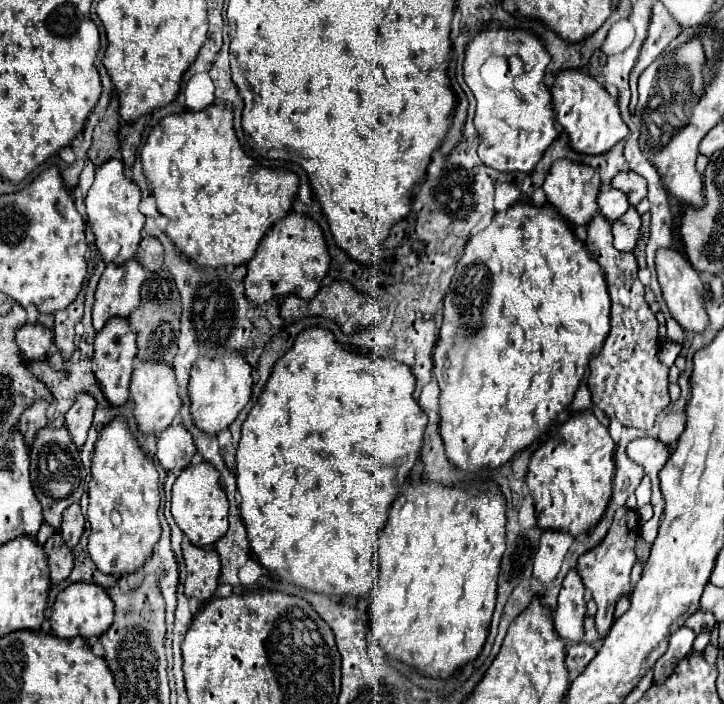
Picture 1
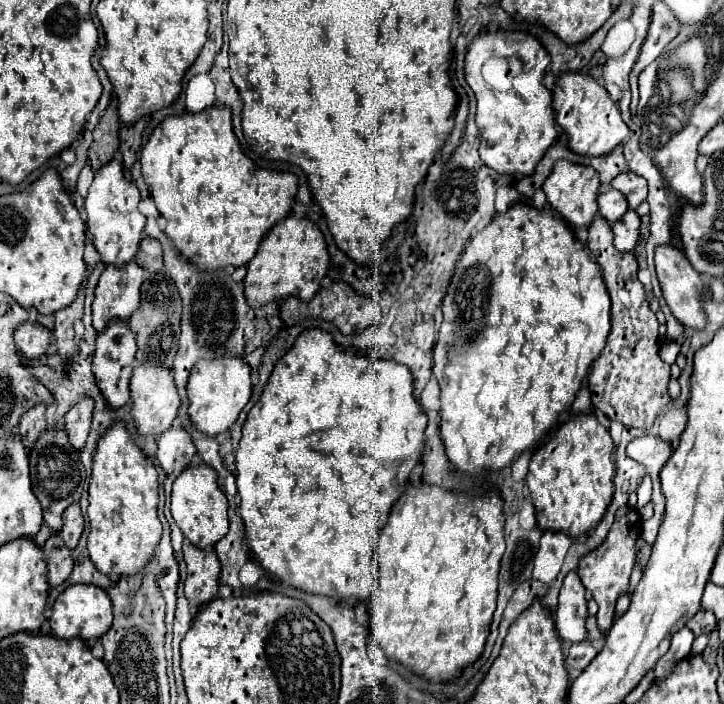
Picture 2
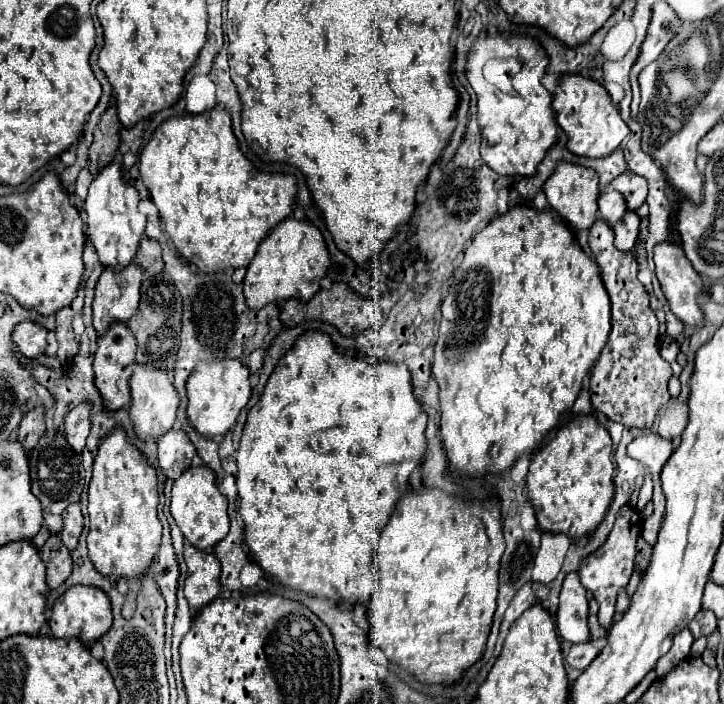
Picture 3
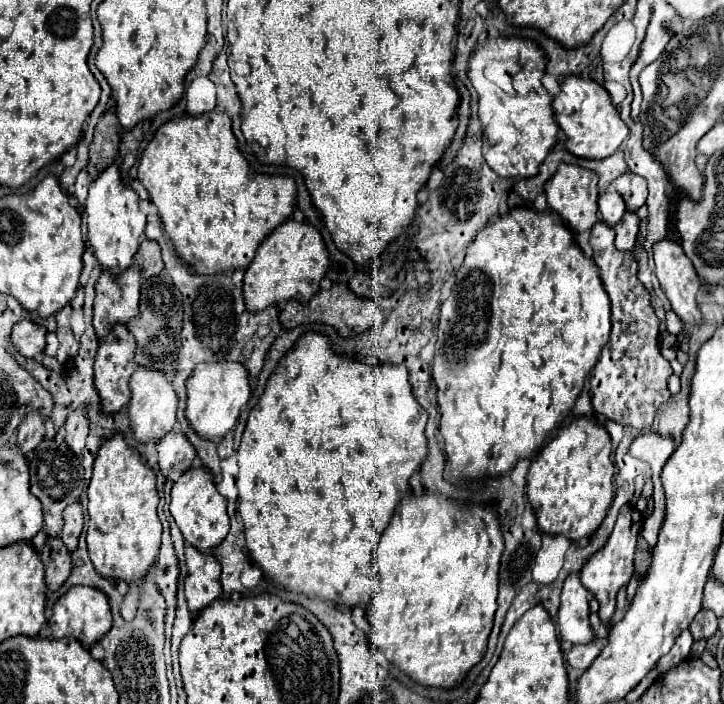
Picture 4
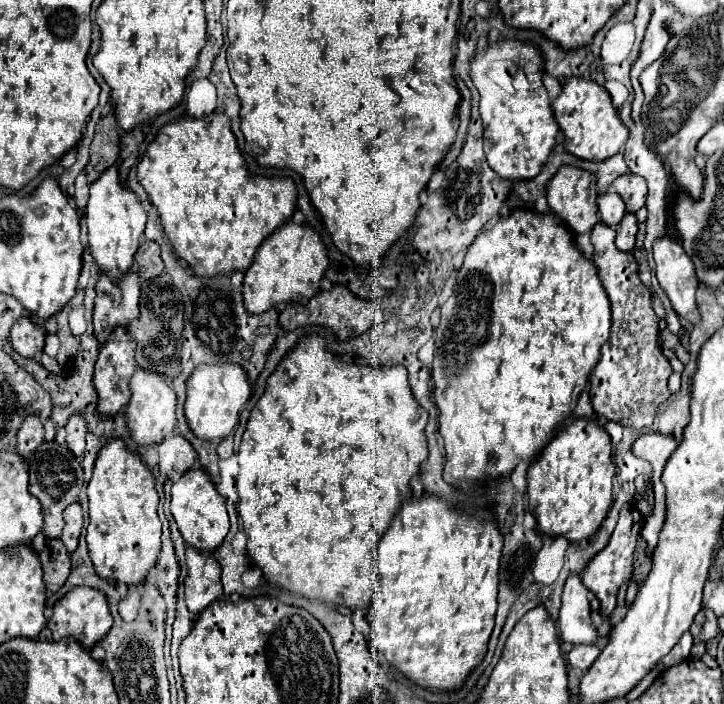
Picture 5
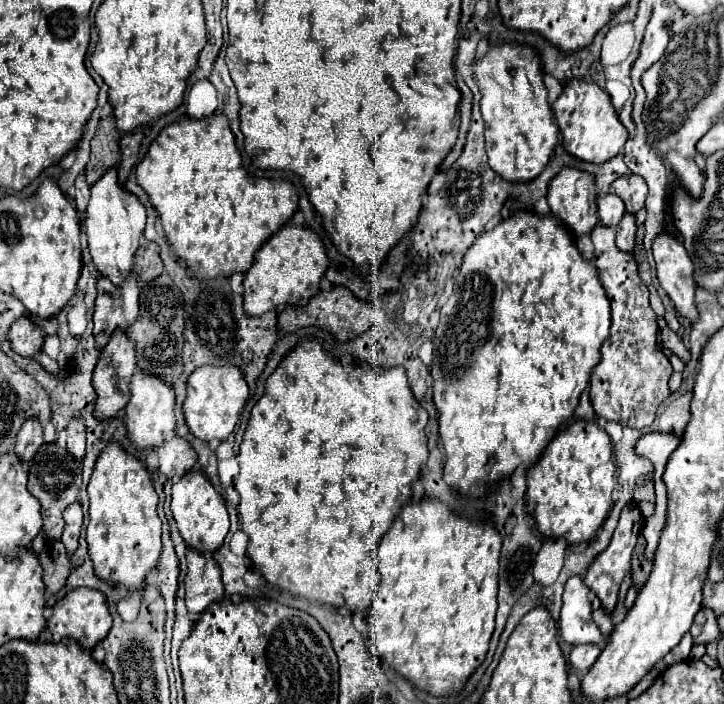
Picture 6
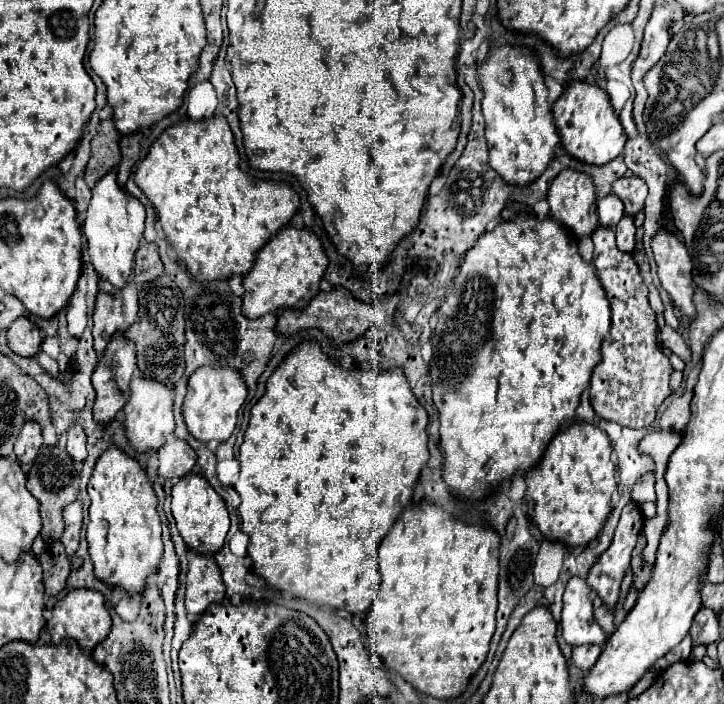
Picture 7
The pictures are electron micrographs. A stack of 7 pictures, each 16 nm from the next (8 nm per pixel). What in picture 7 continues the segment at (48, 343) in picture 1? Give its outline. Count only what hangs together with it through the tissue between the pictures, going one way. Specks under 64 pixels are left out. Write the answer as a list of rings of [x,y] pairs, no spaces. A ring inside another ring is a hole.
[[[20,316],[8,328],[6,338],[8,338],[8,346],[12,352],[16,352],[18,356],[32,358],[40,352],[40,346],[44,342],[44,332],[38,332],[38,328],[26,316]]]

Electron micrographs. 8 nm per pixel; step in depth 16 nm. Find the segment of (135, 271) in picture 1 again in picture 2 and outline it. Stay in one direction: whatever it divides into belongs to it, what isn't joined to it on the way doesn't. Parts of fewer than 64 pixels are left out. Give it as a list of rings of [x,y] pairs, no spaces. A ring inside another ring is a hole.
[[[134,260],[124,264],[124,268],[106,268],[102,272],[92,304],[96,332],[102,332],[112,318],[130,318],[140,304],[142,282],[144,270]]]

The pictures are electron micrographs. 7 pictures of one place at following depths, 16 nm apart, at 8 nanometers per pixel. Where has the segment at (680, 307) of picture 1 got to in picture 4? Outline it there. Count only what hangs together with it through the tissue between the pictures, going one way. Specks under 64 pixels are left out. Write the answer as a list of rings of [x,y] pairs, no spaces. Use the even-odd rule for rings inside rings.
[[[670,240],[658,242],[654,246],[654,262],[656,262],[656,276],[660,280],[660,286],[666,294],[666,298],[670,300],[672,312],[690,326],[702,324],[702,312],[696,302],[696,294],[702,288],[702,280],[696,276],[696,270],[692,266],[692,262],[686,258],[682,246],[678,246],[676,242],[670,242]]]

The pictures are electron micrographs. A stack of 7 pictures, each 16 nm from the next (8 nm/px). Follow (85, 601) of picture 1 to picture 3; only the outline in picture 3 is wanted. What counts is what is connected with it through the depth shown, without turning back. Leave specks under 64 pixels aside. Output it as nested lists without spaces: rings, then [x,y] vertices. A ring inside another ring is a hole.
[[[72,586],[68,588],[54,604],[52,608],[52,618],[50,618],[50,630],[54,638],[80,638],[84,644],[90,640],[98,640],[108,632],[112,626],[112,604],[110,598],[106,596],[104,590],[94,588],[94,586]]]

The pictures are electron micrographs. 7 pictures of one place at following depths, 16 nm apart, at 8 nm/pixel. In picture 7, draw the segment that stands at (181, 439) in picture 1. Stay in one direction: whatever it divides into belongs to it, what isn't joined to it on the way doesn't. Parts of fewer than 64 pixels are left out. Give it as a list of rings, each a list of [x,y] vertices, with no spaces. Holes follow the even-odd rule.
[[[172,436],[164,446],[158,448],[158,474],[168,480],[178,480],[188,474],[196,464],[196,452],[190,448],[186,440]]]

